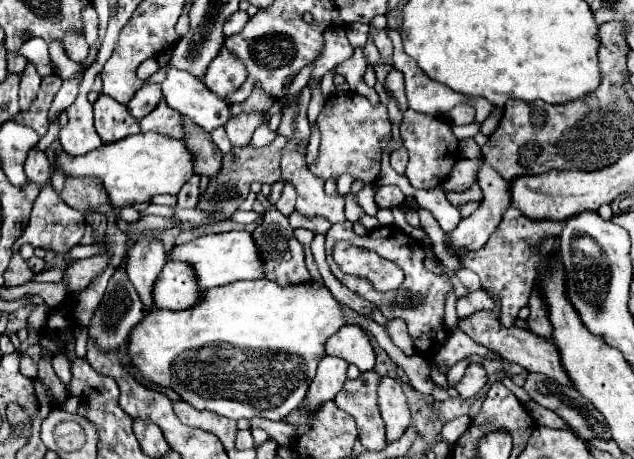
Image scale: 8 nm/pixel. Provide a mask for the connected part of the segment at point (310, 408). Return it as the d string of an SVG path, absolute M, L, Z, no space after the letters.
M325 356L319 362L317 374L307 390L307 400L305 400L305 408L307 412L315 412L317 406L335 400L337 392L341 392L345 380L347 380L347 362L341 358L333 358L333 356Z

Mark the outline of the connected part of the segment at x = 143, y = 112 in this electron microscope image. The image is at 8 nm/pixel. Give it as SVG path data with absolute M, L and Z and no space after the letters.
M145 84L135 98L127 104L127 110L131 112L133 118L143 118L147 116L159 102L161 102L161 84Z

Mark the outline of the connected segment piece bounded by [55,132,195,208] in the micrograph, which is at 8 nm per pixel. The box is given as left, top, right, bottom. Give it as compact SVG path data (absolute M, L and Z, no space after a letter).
M139 132L127 136L113 144L103 144L101 148L87 152L83 156L69 156L61 152L57 166L65 176L95 176L105 184L105 190L115 208L133 206L135 202L149 202L157 194L177 194L181 186L195 174L193 172L193 154L185 148L183 140L167 138L157 132Z

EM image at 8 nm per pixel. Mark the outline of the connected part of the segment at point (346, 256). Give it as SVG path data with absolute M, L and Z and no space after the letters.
M337 242L333 246L333 260L341 268L341 272L347 270L351 276L367 278L379 292L387 292L403 284L403 272L387 270L387 264L393 262L377 256L377 252L357 248L353 244Z

